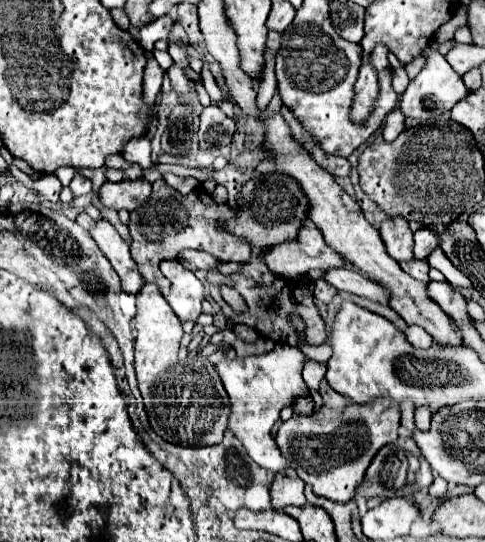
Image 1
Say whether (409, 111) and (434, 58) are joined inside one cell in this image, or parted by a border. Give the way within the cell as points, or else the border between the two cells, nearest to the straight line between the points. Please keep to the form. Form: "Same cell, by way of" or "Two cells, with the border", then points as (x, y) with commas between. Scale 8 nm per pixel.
Same cell, by way of (408, 99)

